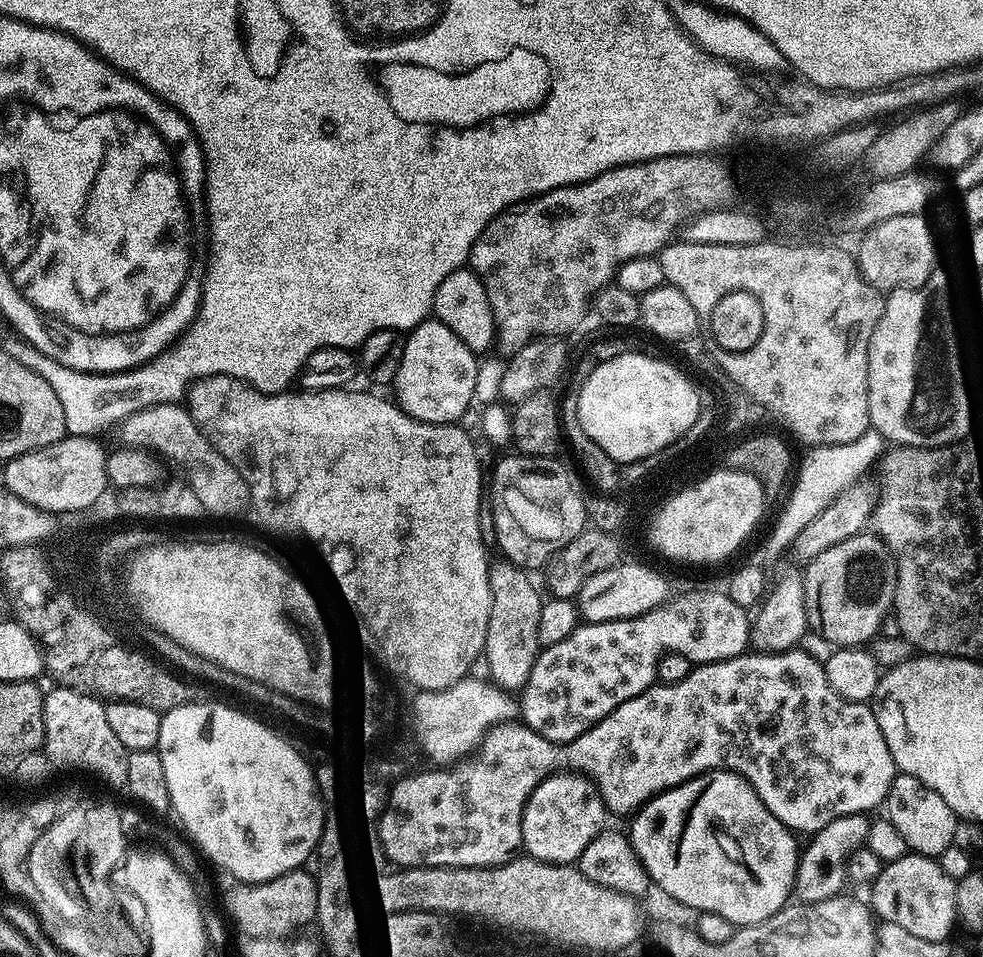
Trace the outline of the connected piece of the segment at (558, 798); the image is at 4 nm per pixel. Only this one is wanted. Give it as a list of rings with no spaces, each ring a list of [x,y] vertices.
[[[561,770],[551,776],[546,776],[528,799],[528,805],[524,807],[522,820],[523,851],[534,860],[544,860],[547,864],[572,864],[579,861],[582,850],[590,846],[590,842],[605,827],[606,809],[604,800],[595,784],[583,774],[577,774],[571,770]]]

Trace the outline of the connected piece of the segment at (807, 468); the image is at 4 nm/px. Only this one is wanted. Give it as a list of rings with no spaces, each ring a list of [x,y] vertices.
[[[875,430],[863,432],[861,436],[854,438],[854,442],[808,448],[799,457],[798,467],[795,469],[790,491],[787,493],[788,501],[785,502],[784,509],[781,510],[780,517],[777,518],[776,525],[773,526],[772,533],[768,536],[768,541],[761,546],[761,554],[780,556],[784,552],[785,555],[791,549],[794,538],[798,538],[798,533],[814,518],[818,518],[818,514],[822,514],[822,510],[826,510],[830,502],[845,495],[851,489],[848,487],[863,474],[871,463],[873,465],[880,458],[885,448],[884,437]]]

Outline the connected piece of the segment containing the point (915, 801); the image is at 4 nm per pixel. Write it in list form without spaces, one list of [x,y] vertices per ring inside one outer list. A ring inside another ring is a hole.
[[[898,774],[888,791],[887,808],[886,819],[894,822],[894,827],[906,841],[909,853],[939,858],[942,850],[953,847],[958,817],[954,814],[954,810],[950,810],[950,806],[946,806],[942,794],[934,794],[934,790],[918,782],[918,778]]]

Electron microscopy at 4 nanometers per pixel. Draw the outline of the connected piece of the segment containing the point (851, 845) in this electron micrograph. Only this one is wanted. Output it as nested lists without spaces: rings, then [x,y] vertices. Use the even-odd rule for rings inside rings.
[[[865,813],[846,814],[842,818],[834,818],[830,826],[822,826],[822,830],[811,833],[808,845],[803,845],[800,862],[796,865],[795,895],[801,901],[825,900],[831,896],[841,895],[845,891],[848,875],[848,857],[867,841],[870,820]]]

